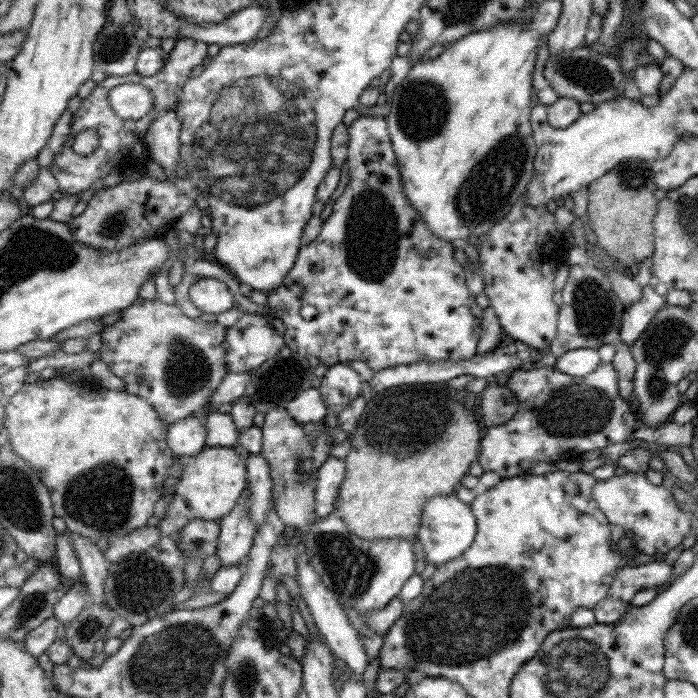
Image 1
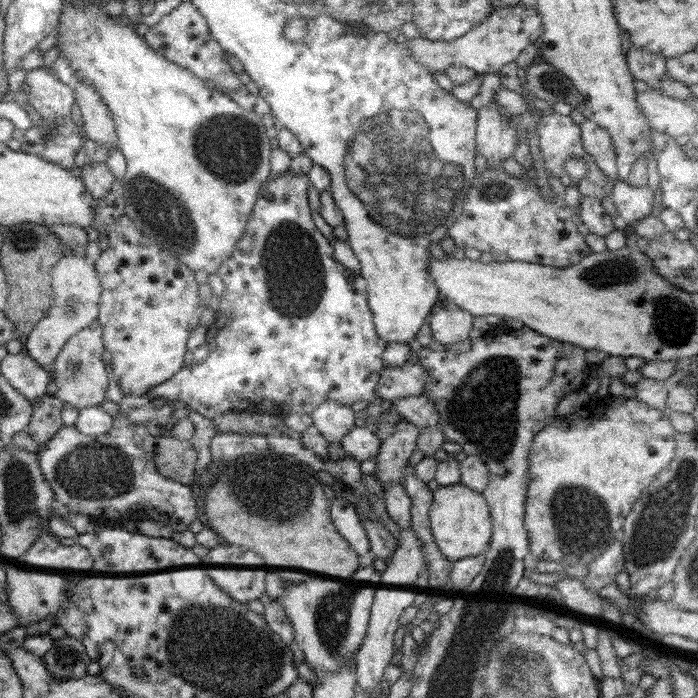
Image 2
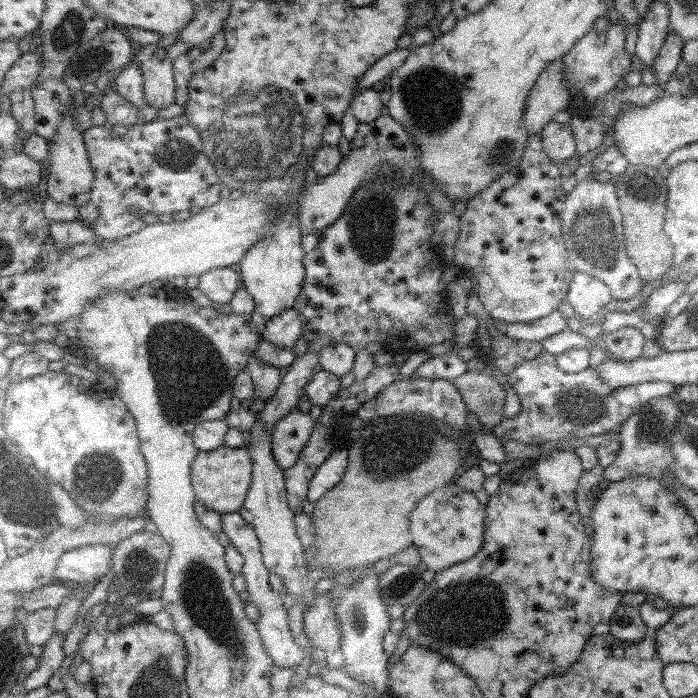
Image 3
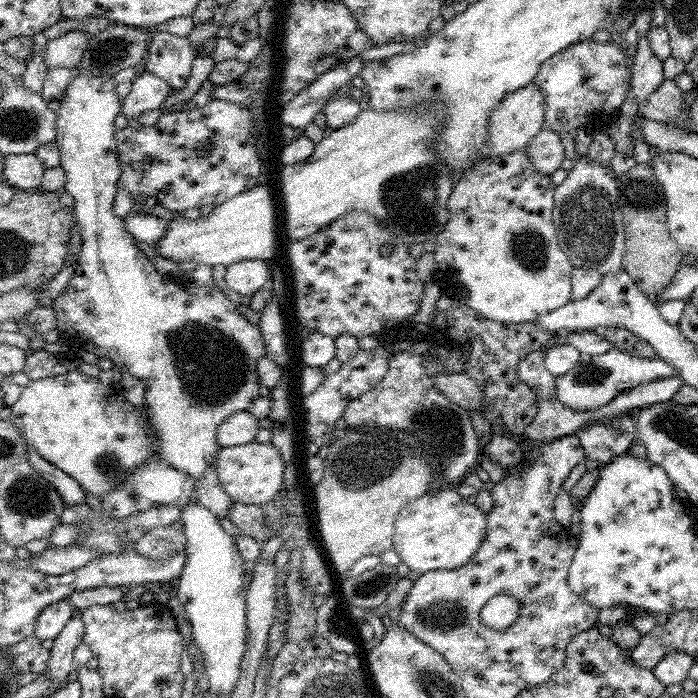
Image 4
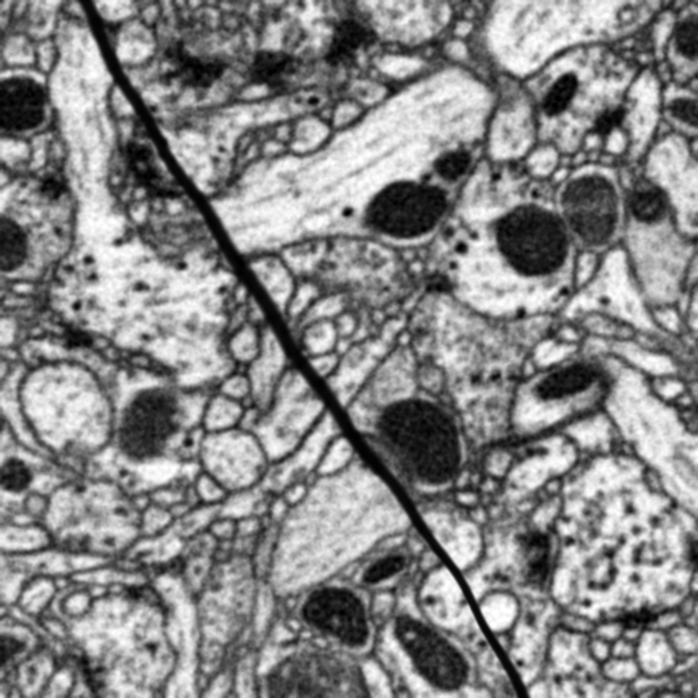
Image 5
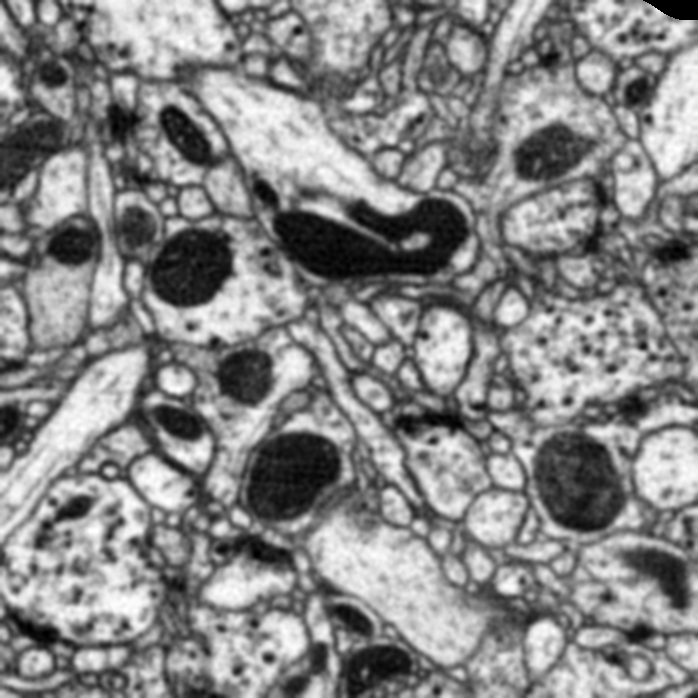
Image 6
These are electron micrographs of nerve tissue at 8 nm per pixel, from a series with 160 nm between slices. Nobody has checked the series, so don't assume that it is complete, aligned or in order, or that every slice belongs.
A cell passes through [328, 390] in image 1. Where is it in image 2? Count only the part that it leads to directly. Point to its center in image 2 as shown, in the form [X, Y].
[333, 422]

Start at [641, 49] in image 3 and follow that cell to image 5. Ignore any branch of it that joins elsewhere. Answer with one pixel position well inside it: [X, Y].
[642, 112]

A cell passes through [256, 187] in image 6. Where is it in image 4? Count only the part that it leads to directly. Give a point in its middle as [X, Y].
[384, 165]

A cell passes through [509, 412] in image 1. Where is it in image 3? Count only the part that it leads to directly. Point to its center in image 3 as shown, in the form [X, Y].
[485, 397]

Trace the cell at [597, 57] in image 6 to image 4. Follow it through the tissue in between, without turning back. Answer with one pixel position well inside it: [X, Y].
[171, 56]

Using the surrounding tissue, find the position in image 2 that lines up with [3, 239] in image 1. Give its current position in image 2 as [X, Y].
[661, 261]

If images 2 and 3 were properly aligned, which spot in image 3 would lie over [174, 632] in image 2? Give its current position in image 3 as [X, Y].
[512, 594]

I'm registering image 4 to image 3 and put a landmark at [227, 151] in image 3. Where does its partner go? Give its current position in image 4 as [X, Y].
[253, 147]

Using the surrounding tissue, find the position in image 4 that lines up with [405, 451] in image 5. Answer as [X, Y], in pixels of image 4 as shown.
[415, 451]

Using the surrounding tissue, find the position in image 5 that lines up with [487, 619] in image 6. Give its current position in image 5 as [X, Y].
[236, 561]

